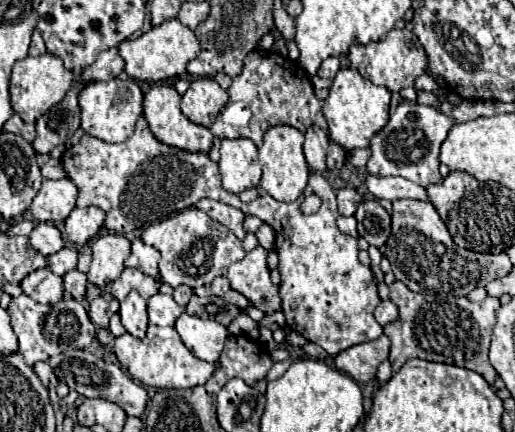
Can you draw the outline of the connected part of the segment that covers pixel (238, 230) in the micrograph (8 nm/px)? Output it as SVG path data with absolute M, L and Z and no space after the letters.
M200 200L200 204L196 204L198 208L202 208L212 220L228 226L230 232L234 232L240 240L244 240L246 232L242 230L242 222L246 218L246 214L238 208L232 208L224 202L216 202L216 200Z

